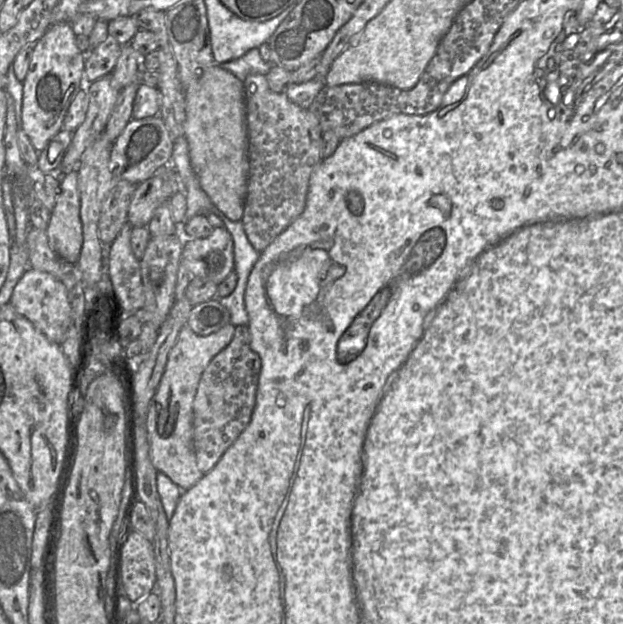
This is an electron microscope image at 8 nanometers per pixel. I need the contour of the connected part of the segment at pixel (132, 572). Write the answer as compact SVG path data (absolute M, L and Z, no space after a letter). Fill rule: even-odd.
M134 530L122 550L122 585L128 598L137 604L155 591L156 565L151 541Z

